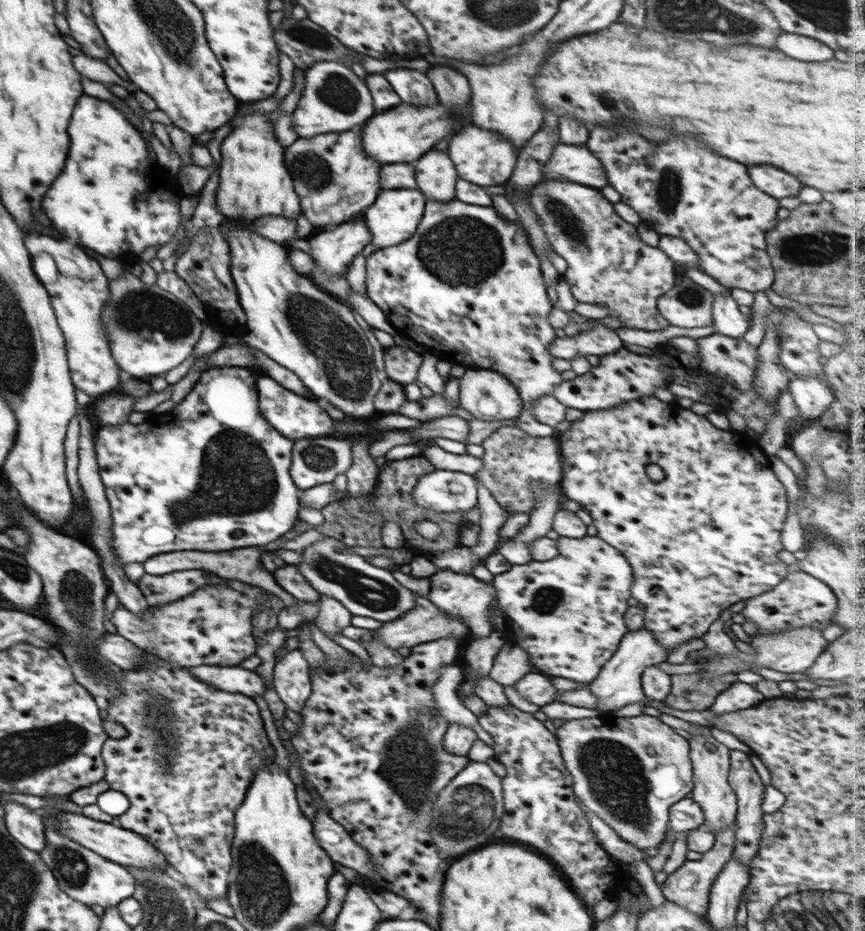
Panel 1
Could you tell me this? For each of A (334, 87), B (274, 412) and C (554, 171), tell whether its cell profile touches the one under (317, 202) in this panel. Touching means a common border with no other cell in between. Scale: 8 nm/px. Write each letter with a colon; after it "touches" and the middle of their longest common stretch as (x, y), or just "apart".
A: touches (328, 132)
B: apart
C: apart

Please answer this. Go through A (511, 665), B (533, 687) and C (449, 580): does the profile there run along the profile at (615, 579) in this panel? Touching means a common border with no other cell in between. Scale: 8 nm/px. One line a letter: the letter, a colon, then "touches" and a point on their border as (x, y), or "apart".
A: touches (525, 651)
B: touches (543, 673)
C: touches (494, 590)

